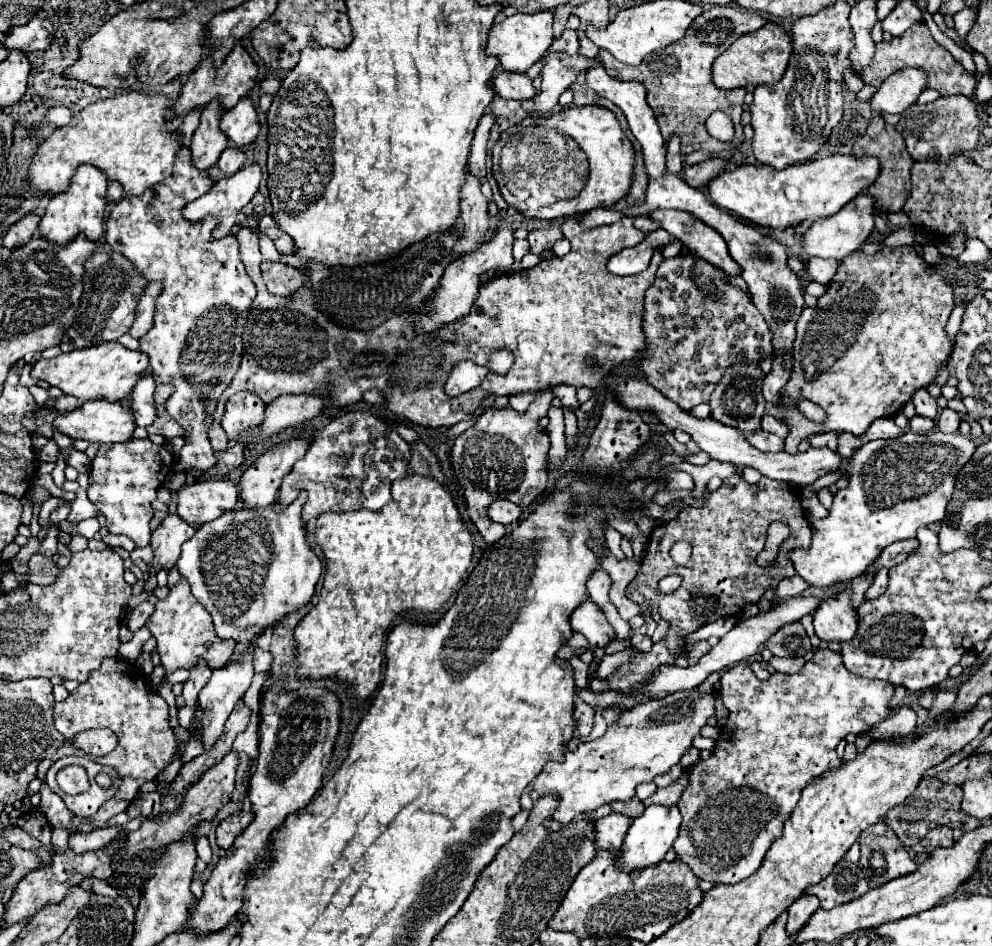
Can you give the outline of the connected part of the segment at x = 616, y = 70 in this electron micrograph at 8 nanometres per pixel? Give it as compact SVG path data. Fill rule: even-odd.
M729 5L713 7L713 9L707 9L703 15L699 15L693 21L693 25L687 29L687 33L681 41L665 47L659 53L649 55L637 67L623 65L621 61L615 61L615 57L611 57L607 51L599 51L599 59L611 77L617 77L623 81L639 79L647 87L647 103L655 113L655 119L661 127L661 135L665 137L665 141L675 133L683 141L681 143L683 153L691 153L695 149L705 149L711 153L733 151L745 141L743 127L741 127L741 113L743 113L743 99L745 99L747 91L745 89L731 89L731 91L717 89L711 81L711 63L725 49L729 49L729 45L737 37L761 29L767 21L769 19L759 13L751 13L751 11L743 13ZM717 109L727 113L735 123L737 133L731 143L721 143L721 141L713 139L711 135L707 135L705 119Z

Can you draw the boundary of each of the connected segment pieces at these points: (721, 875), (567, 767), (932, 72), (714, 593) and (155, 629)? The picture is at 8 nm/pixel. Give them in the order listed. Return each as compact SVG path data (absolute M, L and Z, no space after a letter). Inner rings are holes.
M831 649L815 651L813 659L797 675L773 673L767 681L759 681L749 663L737 663L721 677L719 695L729 709L729 719L721 731L721 737L707 761L699 761L689 769L689 785L683 791L677 807L681 809L683 823L675 841L675 851L691 871L713 883L739 883L753 875L769 851L769 845L781 837L783 823L795 809L801 791L809 781L825 771L841 765L835 747L849 733L867 733L871 727L891 715L889 701L895 685L887 681L873 681L851 675L841 655Z
M697 689L677 691L659 701L647 701L635 705L621 717L621 725L613 725L607 733L591 743L579 743L577 751L567 751L565 761L549 761L543 773L533 781L533 789L539 795L557 795L559 805L551 819L561 825L571 823L581 813L591 813L611 801L629 801L635 797L639 783L653 781L655 775L667 773L679 763L691 741L699 735L701 727L715 713L711 693L701 697Z
M923 21L921 23L915 23L901 37L893 37L891 41L877 43L875 57L865 67L865 71L861 73L861 79L863 79L865 85L879 87L893 71L899 71L899 69L905 69L905 67L921 67L921 69L925 69L929 73L929 87L935 89L935 91L939 91L943 97L949 97L949 95L973 97L975 95L975 75L967 73L961 67L961 63L955 61L953 55L943 45L939 45L933 39L929 27Z
M733 475L725 479L715 493L711 493L703 507L681 509L675 519L659 525L649 535L641 569L627 587L627 593L631 599L645 599L645 603L659 607L661 619L671 625L663 637L663 645L667 645L667 651L671 653L685 653L687 635L719 617L737 615L745 605L757 603L769 587L775 587L781 579L795 575L787 553L793 547L807 547L809 543L811 527L803 515L799 497L791 491L789 483L761 477L757 485L749 485L741 475ZM773 521L791 525L791 535L781 543L775 565L771 569L759 569L757 555L765 547L767 527ZM677 541L689 541L693 545L693 553L687 565L677 565L669 555L669 549ZM667 575L683 577L677 591L669 595L657 589L657 583ZM643 591L651 593L645 597Z
M181 579L179 585L175 585L171 589L167 599L157 601L155 611L149 617L147 629L157 639L157 653L161 657L161 665L167 673L173 673L177 669L191 671L191 669L195 669L195 665L201 659L207 663L207 667L211 671L221 669L227 665L227 661L235 649L235 641L225 641L221 637L217 637L211 615L197 603L197 599L193 599L191 589L185 583L185 579Z

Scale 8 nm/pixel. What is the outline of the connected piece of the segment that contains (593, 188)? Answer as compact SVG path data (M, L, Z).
M597 105L569 107L563 111L557 111L549 117L539 117L535 121L537 121L537 125L553 127L559 133L565 133L577 141L577 145L585 151L589 167L591 167L589 179L587 179L585 189L577 197L573 197L573 201L555 201L553 205L547 205L547 207L539 205L537 213L529 213L529 201L517 201L517 197L513 197L513 193L501 193L503 199L511 207L515 207L523 215L535 217L535 219L559 219L559 217L577 217L577 215L583 215L583 213L597 209L597 207L611 207L627 195L629 185L631 185L631 171L633 171L635 153L633 153L631 141L625 137L619 121L615 119L615 115L609 109L597 107Z

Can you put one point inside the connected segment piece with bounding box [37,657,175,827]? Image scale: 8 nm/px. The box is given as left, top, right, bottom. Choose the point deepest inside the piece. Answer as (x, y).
(115, 696)

